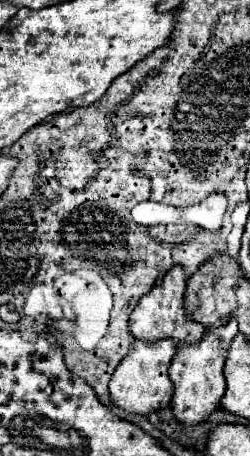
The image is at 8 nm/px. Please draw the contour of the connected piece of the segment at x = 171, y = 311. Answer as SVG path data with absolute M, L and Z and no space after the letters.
M175 266L163 276L163 284L155 286L147 296L143 296L139 304L135 306L135 310L131 312L129 330L133 338L149 342L149 344L153 344L155 340L165 340L165 338L173 338L177 344L181 344L183 340L199 340L205 328L187 318L183 302L185 302L185 274L181 266Z

